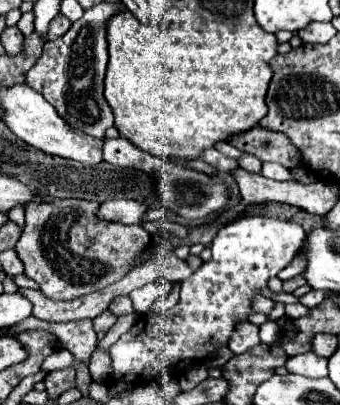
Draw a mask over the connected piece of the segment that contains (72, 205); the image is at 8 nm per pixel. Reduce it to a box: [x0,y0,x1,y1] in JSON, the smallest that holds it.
[16,196,152,300]

